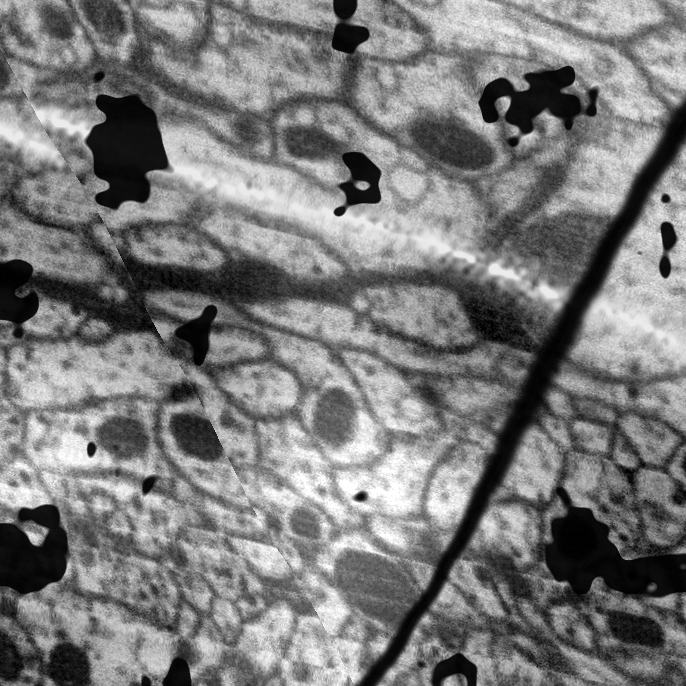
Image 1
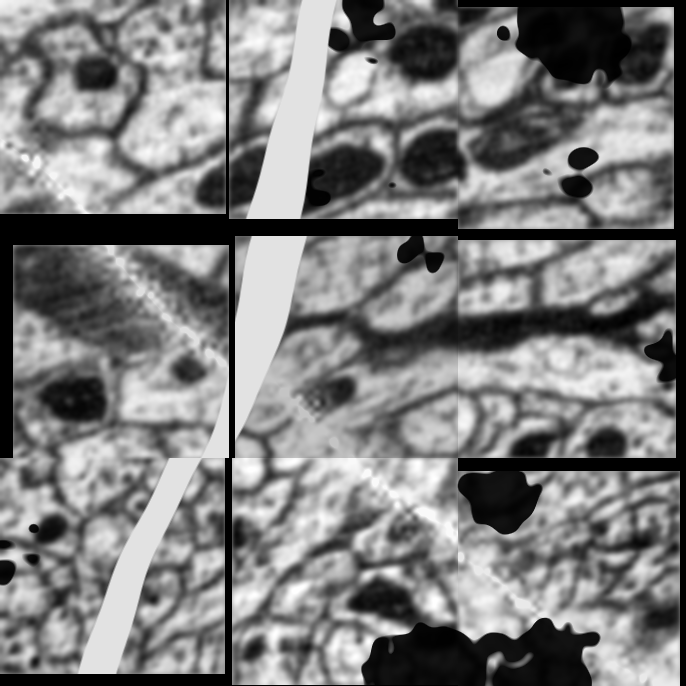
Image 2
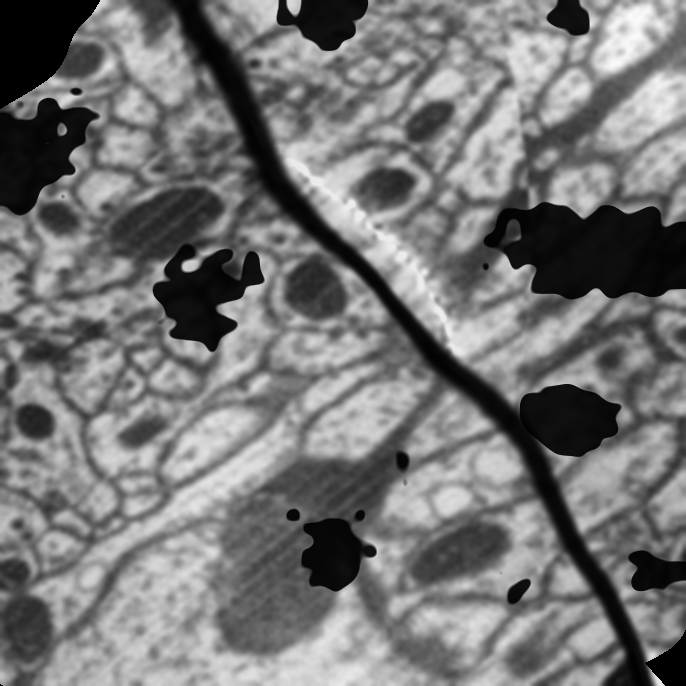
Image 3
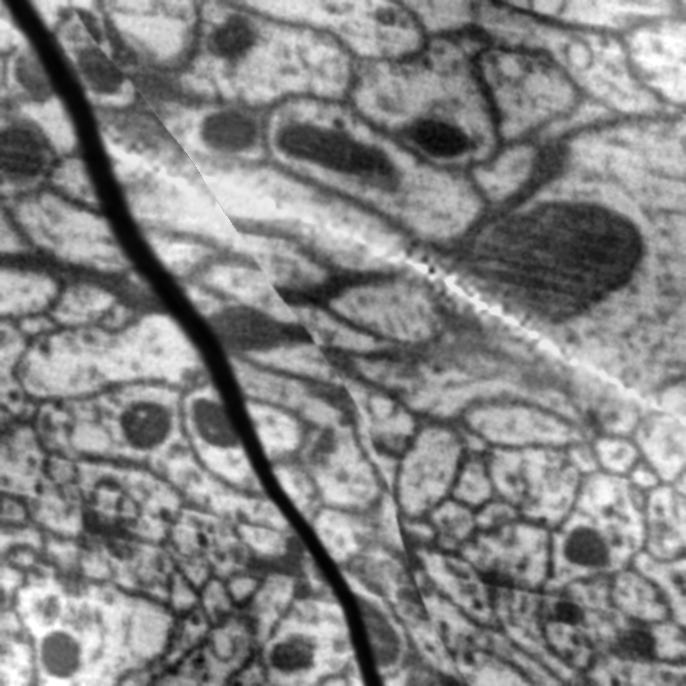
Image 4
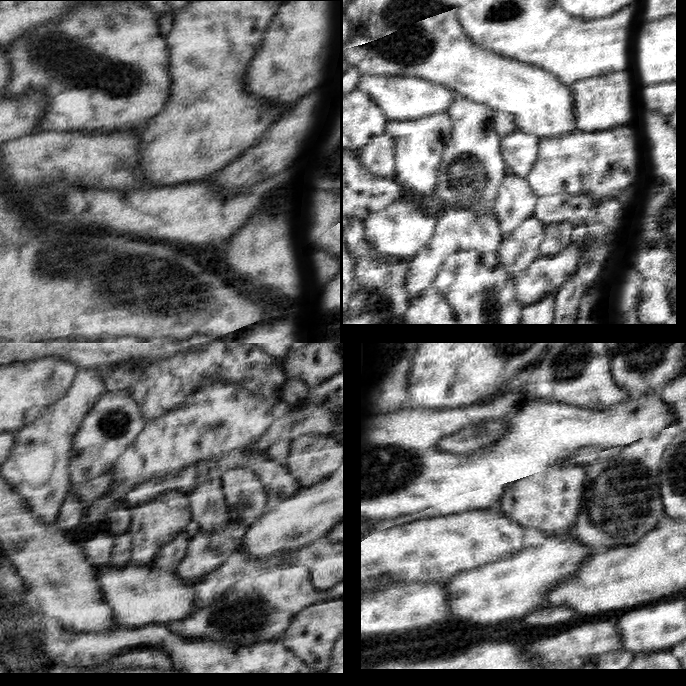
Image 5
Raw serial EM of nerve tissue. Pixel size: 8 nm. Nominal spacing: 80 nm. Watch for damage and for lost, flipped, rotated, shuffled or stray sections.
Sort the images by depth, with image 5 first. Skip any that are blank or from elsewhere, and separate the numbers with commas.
5, 2, 4, 1, 3

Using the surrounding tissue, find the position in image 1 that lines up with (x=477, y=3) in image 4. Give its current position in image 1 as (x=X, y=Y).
(x=496, y=10)

